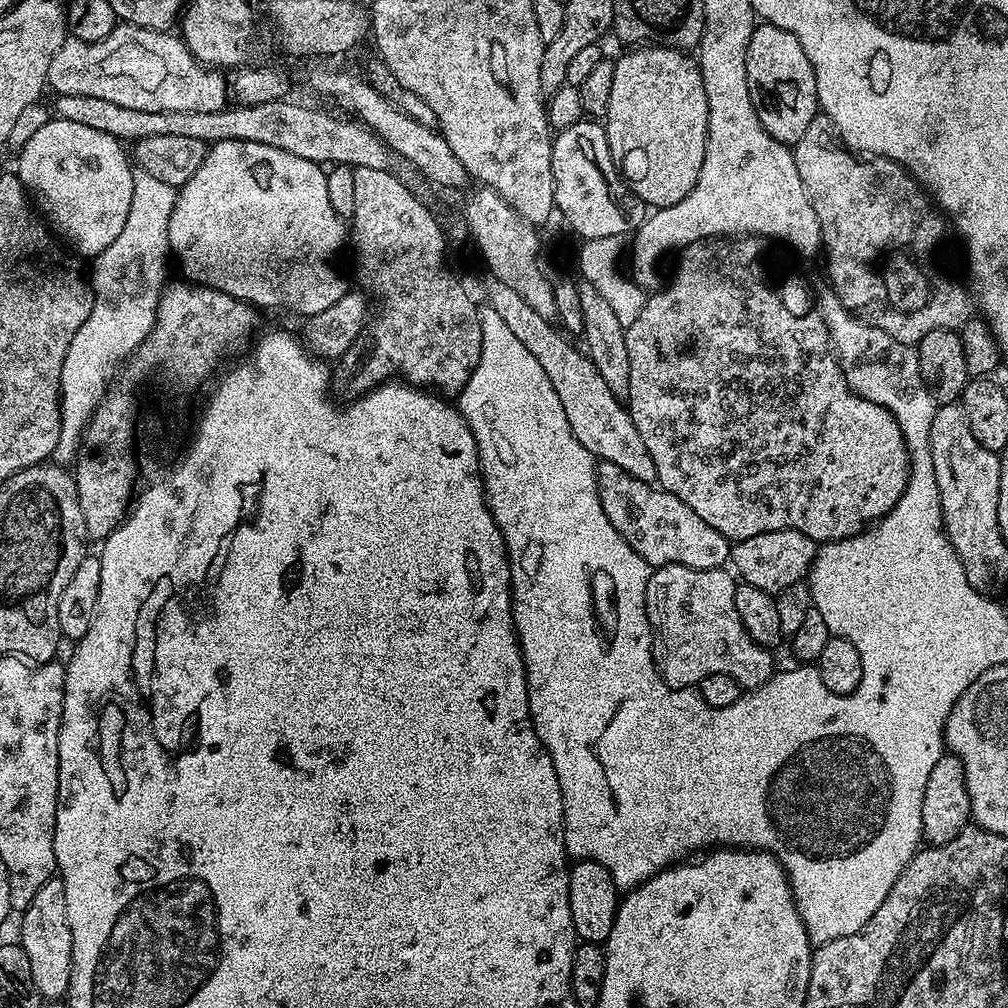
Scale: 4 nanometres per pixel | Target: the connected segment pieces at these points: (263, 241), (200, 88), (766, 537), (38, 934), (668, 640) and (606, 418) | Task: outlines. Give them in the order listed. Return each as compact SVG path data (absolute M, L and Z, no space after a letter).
M217 140L208 149L202 166L194 170L194 174L176 193L174 210L170 214L168 227L168 247L171 255L180 259L180 268L185 272L187 279L194 284L205 284L208 288L217 288L248 304L263 308L285 308L299 318L307 318L314 314L322 314L338 298L342 298L346 291L344 280L332 269L332 259L336 251L346 244L345 221L334 210L330 202L330 193L326 190L326 172L321 165L310 162L306 158L298 158L298 154L290 154L280 150L278 146L270 146L262 142L248 142L246 140Z
M120 22L98 42L65 39L64 45L50 62L47 87L62 96L103 98L106 102L114 102L114 106L127 106L130 110L143 112L221 112L230 100L230 84L224 81L225 73L201 64L185 46L183 39L172 35L171 31L159 32Z
M774 530L766 534L754 534L754 538L735 541L730 548L730 564L743 583L758 586L758 590L779 594L807 577L816 549L813 540L798 530Z
M58 878L47 880L42 886L42 890L38 890L38 894L34 894L30 906L23 909L21 916L24 917L20 920L18 943L24 949L26 958L30 958L30 978L34 978L34 986L45 1001L63 1001L68 994L70 974L72 973L72 935L70 926L66 922L66 886L64 883Z
M662 564L649 575L644 605L652 638L652 658L660 677L672 688L691 688L710 674L726 674L734 678L741 689L751 690L762 687L774 675L773 653L746 634L746 626L742 626L738 618L738 610L734 610L737 581L731 571L724 571L728 570L723 567L698 570L681 564Z
M495 278L489 279L489 281L487 307L493 308L498 314L498 318L502 318L502 322L506 322L510 334L514 334L514 338L518 338L518 342L522 342L526 346L526 350L530 350L530 354L534 354L534 358L538 358L538 366L542 366L542 370L546 370L546 378L550 378L550 386L554 386L554 394L558 394L558 402L562 402L562 410L566 410L566 422L570 422L570 430L574 434L574 438L578 438L578 442L582 442L582 446L586 446L586 450L590 450L590 454L595 456L597 461L614 462L614 466L622 466L622 470L626 470L626 474L647 484L652 484L656 479L656 471L654 470L654 460L650 458L650 450L646 450L646 442L642 442L642 434L638 434L627 407L610 392L605 379L595 369L594 362L580 348L576 349L567 340L569 337L563 331L558 330L557 325L549 317L538 314L538 310L530 310L530 306L526 306L526 300L514 290L510 290L510 286L506 286L506 282Z

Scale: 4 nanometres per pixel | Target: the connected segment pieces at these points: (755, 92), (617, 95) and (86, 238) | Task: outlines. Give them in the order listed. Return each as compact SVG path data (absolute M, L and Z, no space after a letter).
M757 23L750 34L750 46L746 46L746 82L750 86L750 102L754 102L754 114L762 122L762 130L782 144L795 146L798 138L806 134L806 126L818 114L818 86L814 78L814 66L802 50L802 42L773 24Z
M636 46L625 51L621 60L614 63L614 82L610 82L610 102L603 119L604 133L608 136L608 145L613 162L618 165L624 183L635 196L649 209L674 206L674 202L682 202L694 190L694 182L698 182L698 174L702 170L702 162L706 154L706 138L708 137L708 103L706 102L706 86L702 86L702 74L699 63L692 60L687 51L678 48L665 48L663 46Z
M50 118L35 134L30 134L30 142L18 149L20 161L14 168L15 175L19 176L35 207L54 229L55 235L77 257L94 258L99 252L106 250L106 246L110 246L110 242L114 242L118 234L122 234L122 226L126 226L126 214L130 214L130 198L134 198L134 168L130 163L129 153L127 156L124 148L121 141L102 130L94 130L94 126Z

